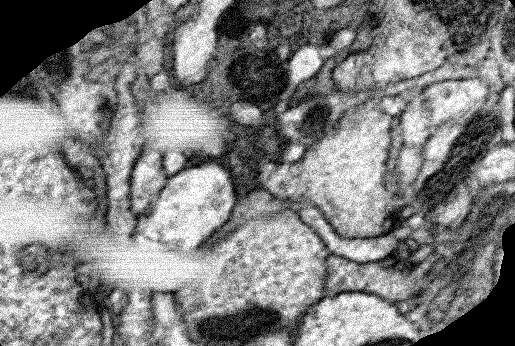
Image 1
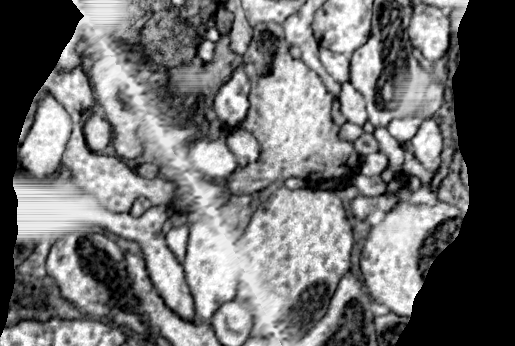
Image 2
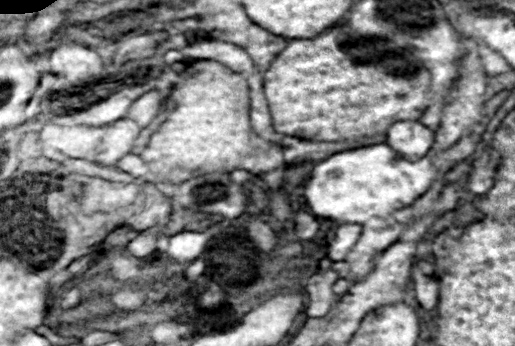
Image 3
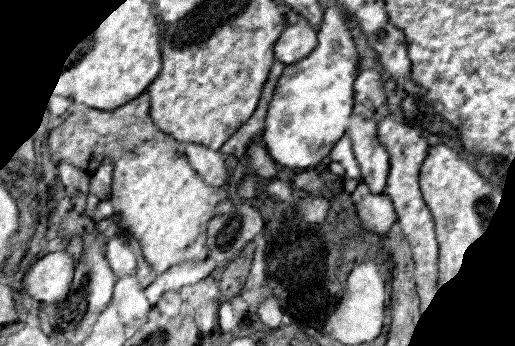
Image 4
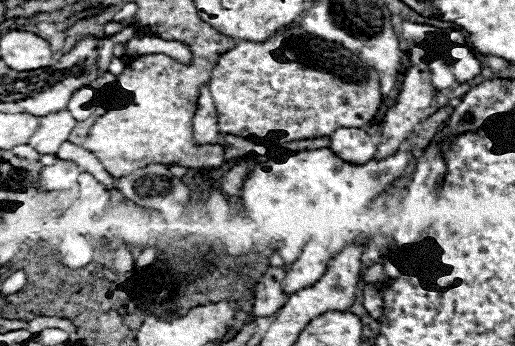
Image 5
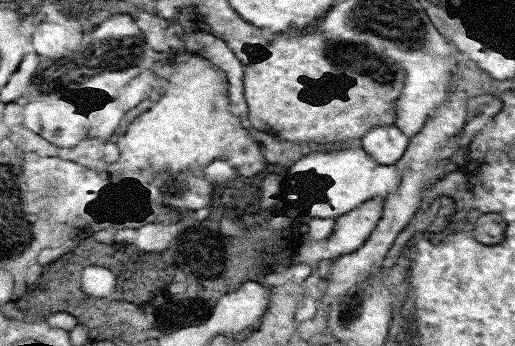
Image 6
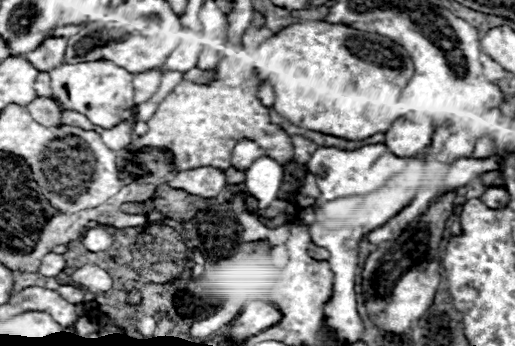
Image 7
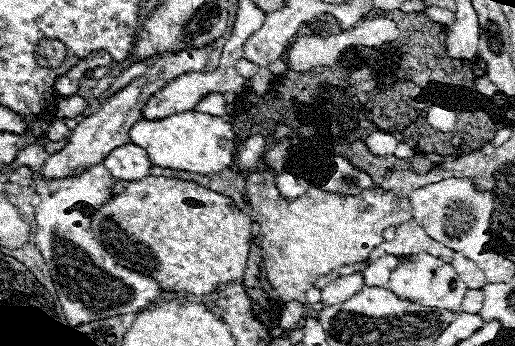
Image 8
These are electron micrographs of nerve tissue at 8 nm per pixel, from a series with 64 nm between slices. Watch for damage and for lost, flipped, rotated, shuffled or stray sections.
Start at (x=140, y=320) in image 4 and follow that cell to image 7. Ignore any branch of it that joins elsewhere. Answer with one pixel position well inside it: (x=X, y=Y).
(x=145, y=85)

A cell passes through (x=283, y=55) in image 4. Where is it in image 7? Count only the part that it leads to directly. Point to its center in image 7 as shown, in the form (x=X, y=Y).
(x=406, y=139)

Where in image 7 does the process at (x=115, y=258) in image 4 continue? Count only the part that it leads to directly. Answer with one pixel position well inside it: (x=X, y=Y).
(x=185, y=57)

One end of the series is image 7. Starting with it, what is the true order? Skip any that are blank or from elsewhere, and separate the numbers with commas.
7, 2, 8, 6, 1, 3, 5, 4

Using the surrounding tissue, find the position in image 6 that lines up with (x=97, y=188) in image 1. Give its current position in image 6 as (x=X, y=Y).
(x=398, y=252)

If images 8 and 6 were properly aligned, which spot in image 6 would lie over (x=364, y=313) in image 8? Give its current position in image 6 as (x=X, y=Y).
(x=115, y=69)

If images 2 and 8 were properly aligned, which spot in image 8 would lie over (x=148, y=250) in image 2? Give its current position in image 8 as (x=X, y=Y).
(x=203, y=77)

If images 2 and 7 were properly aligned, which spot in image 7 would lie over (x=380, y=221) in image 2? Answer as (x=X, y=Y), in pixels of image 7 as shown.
(x=269, y=0)

